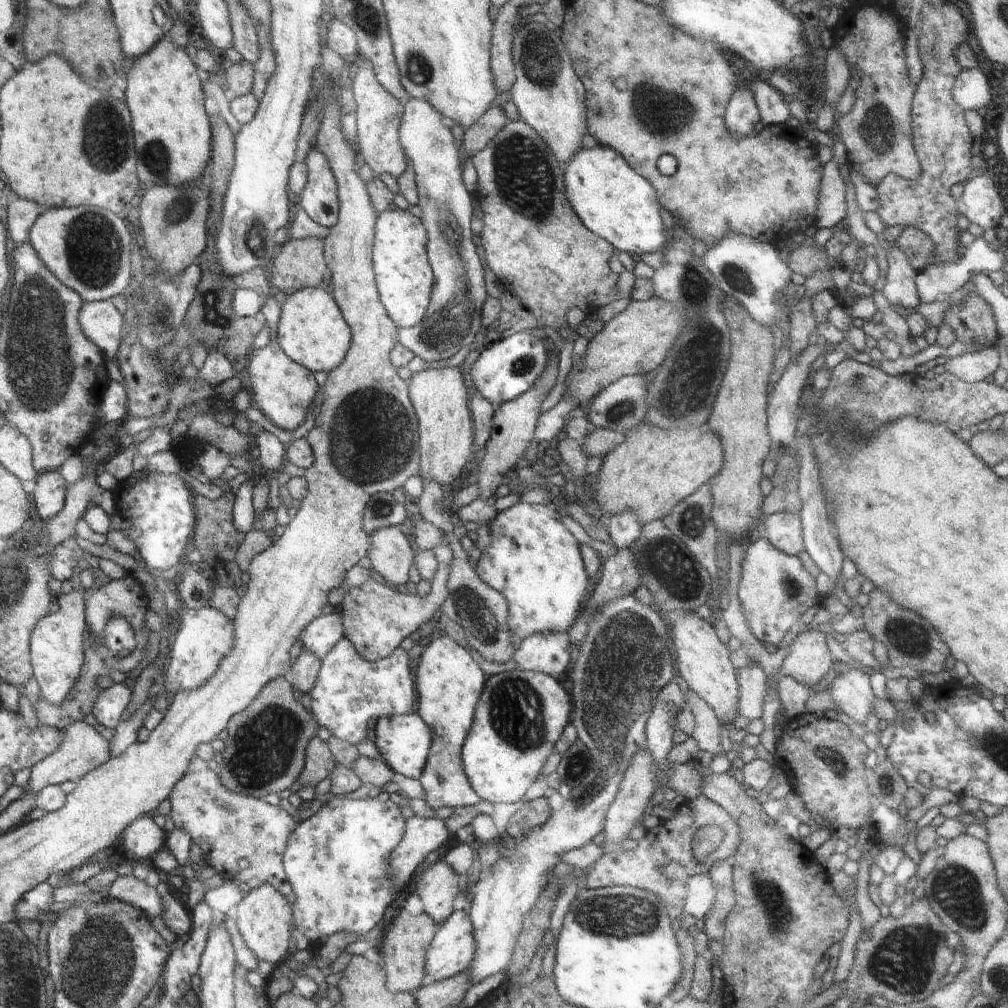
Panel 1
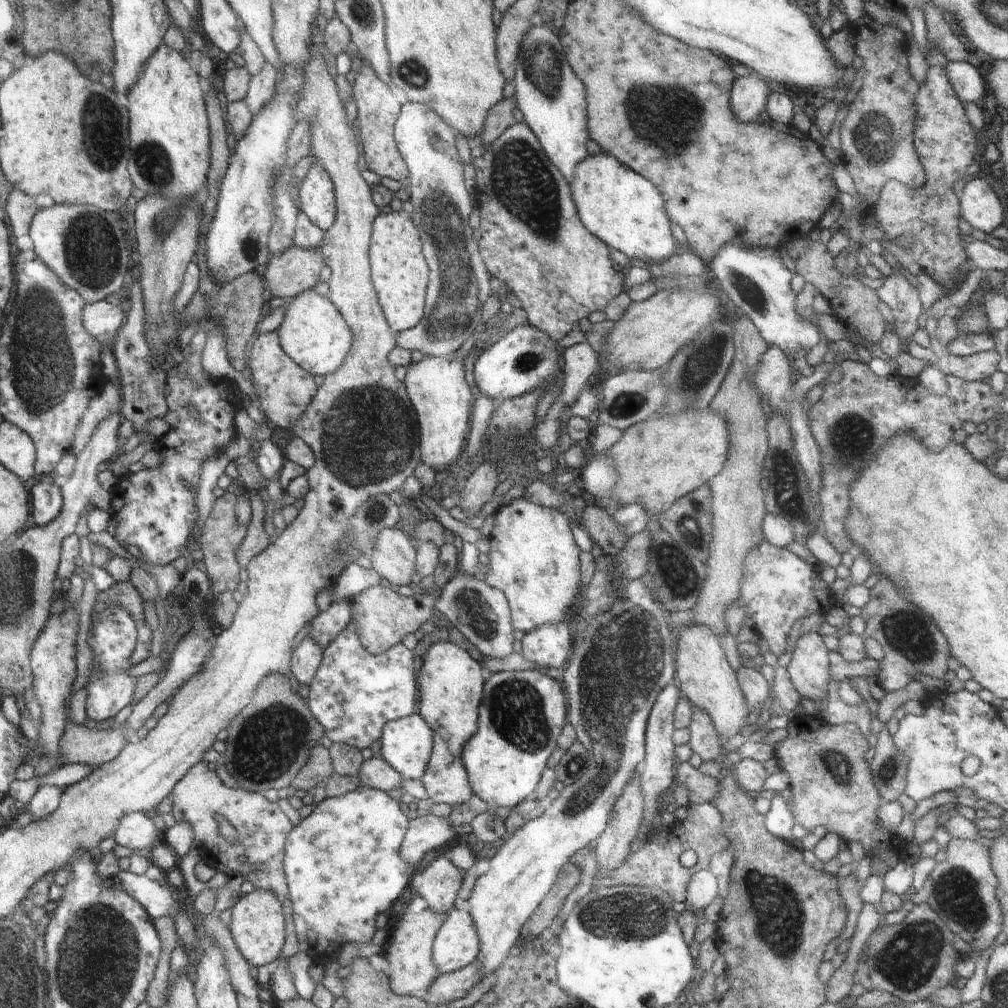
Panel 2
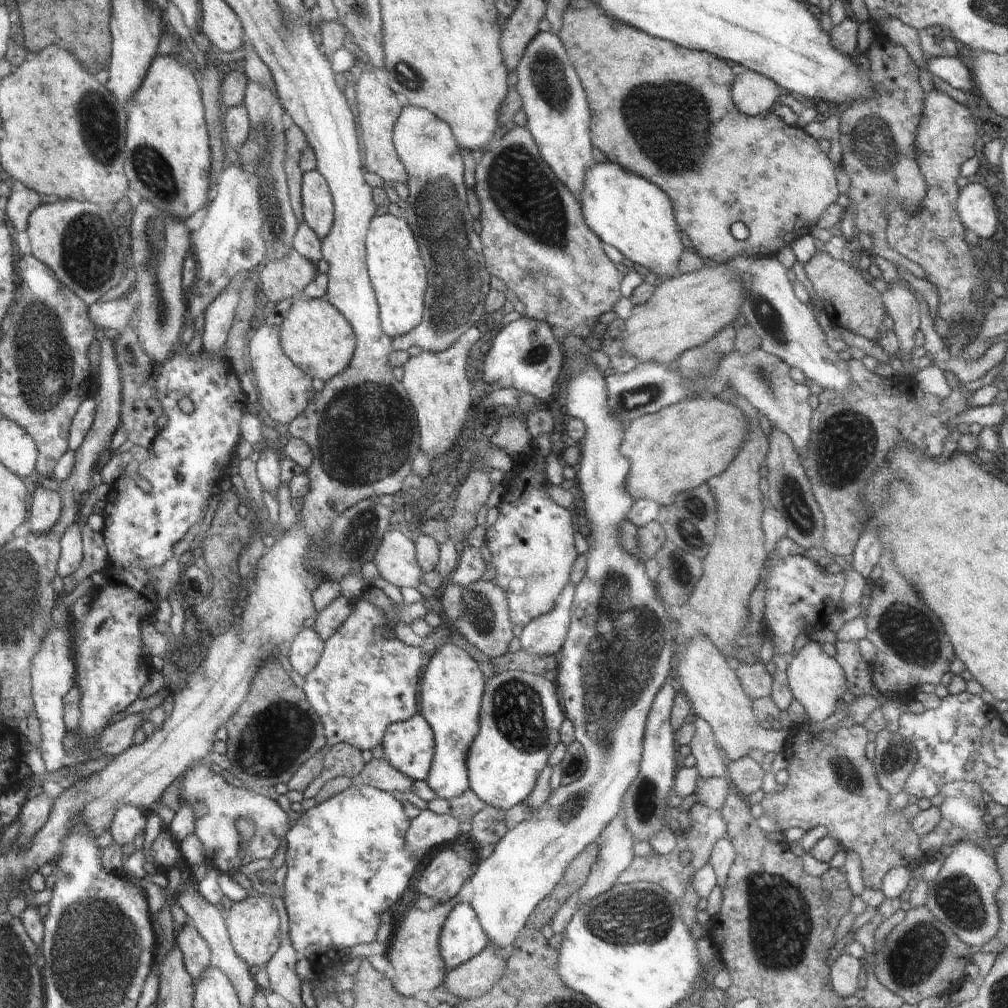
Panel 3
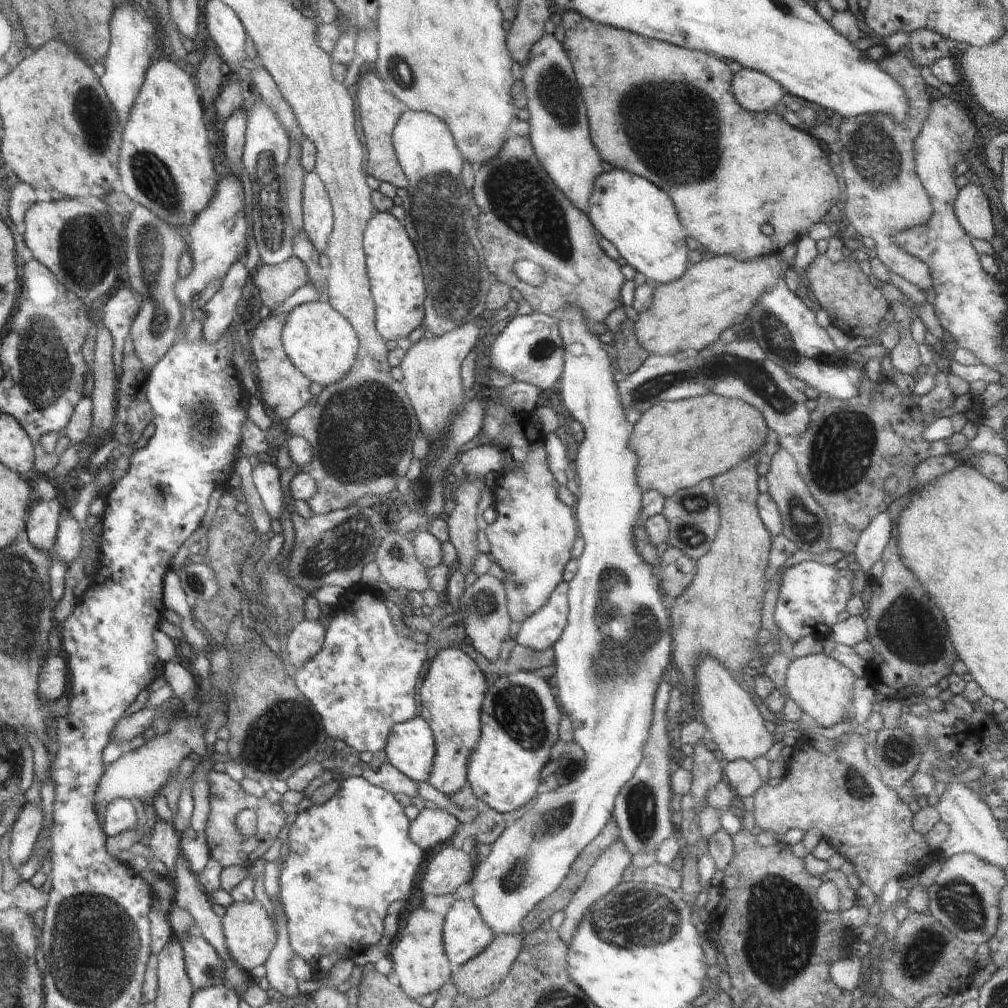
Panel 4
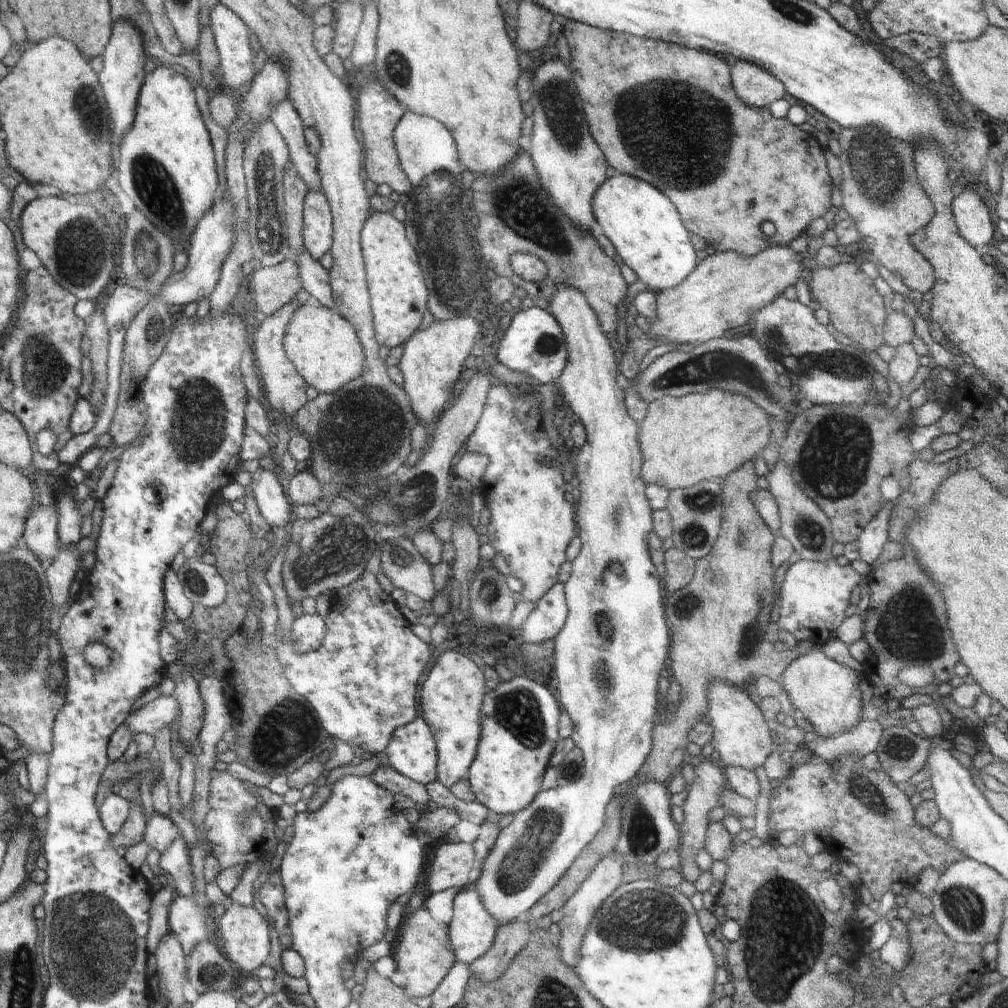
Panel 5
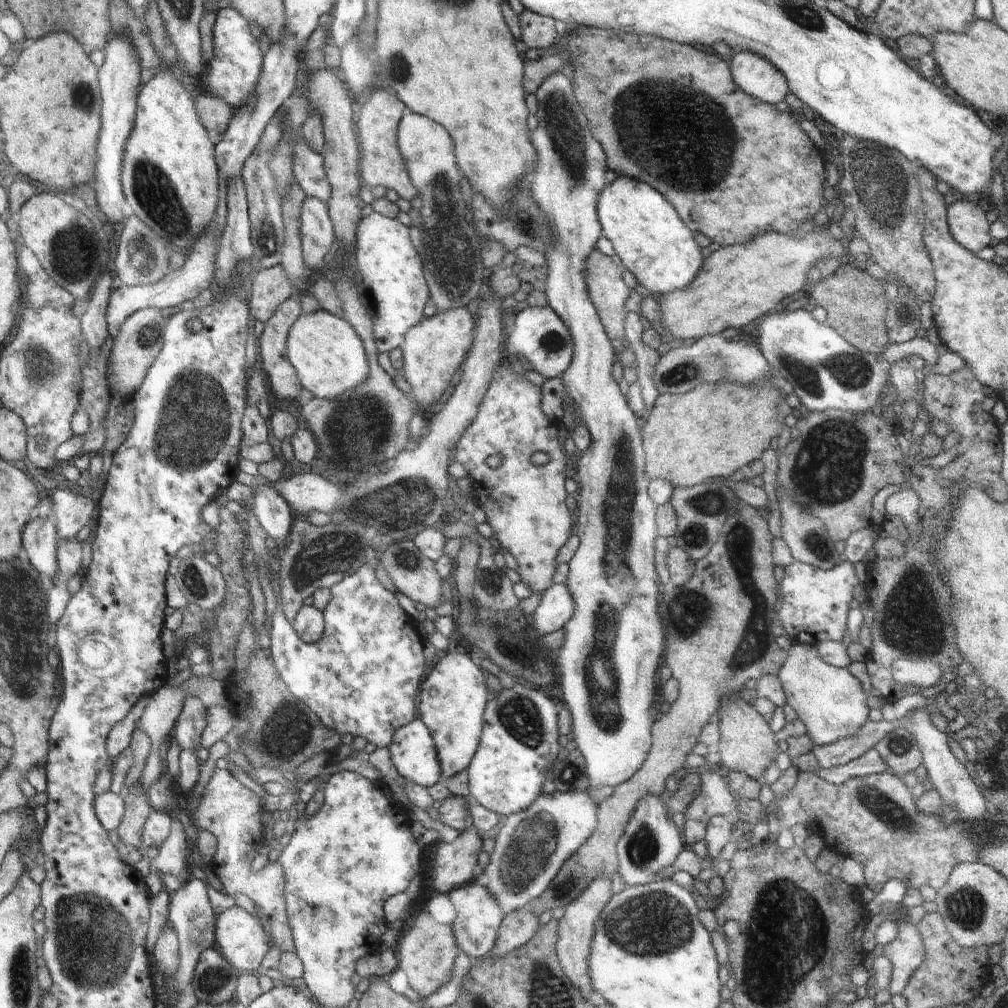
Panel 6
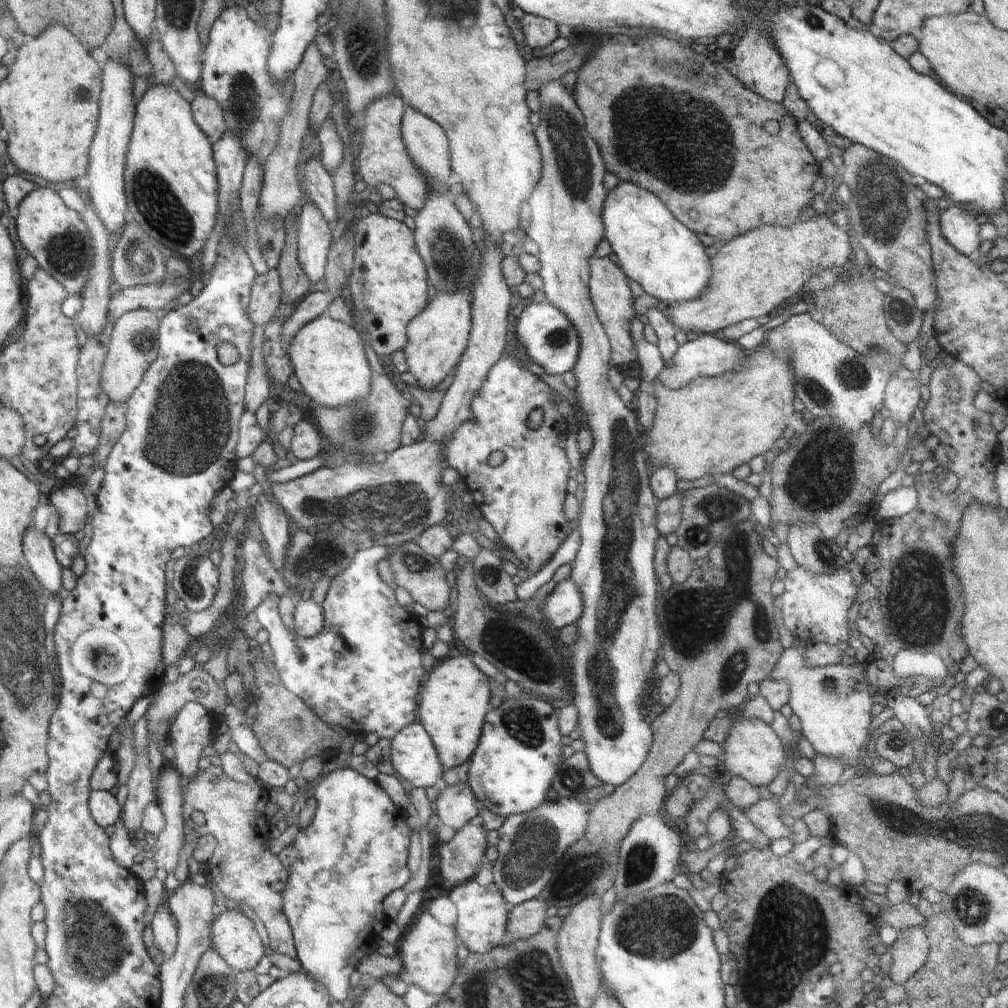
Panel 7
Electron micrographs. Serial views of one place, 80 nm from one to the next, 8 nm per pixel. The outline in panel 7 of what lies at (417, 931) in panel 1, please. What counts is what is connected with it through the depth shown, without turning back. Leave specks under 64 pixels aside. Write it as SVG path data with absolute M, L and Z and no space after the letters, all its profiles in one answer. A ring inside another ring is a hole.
M427 910L421 912L397 945L398 958L403 961L410 982L431 995L448 993L460 970L458 940L456 927L440 924Z

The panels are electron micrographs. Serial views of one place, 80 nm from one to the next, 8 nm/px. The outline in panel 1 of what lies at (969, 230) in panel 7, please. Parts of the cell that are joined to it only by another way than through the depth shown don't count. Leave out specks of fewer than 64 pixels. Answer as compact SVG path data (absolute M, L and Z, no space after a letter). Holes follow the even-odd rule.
M976 176L968 180L963 192L963 214L970 223L982 227L984 232L989 228L998 229L1000 218L1007 210L1004 210L1004 202L996 192L996 186L990 177Z

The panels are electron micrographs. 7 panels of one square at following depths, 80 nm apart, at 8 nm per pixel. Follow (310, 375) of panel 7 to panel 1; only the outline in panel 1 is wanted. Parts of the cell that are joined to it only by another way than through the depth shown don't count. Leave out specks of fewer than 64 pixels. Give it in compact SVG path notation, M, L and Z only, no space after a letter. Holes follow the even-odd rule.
M321 287L298 290L281 303L277 339L280 349L293 362L314 374L332 371L334 366L341 365L351 346L352 332L349 324L344 322L341 308L336 304Z

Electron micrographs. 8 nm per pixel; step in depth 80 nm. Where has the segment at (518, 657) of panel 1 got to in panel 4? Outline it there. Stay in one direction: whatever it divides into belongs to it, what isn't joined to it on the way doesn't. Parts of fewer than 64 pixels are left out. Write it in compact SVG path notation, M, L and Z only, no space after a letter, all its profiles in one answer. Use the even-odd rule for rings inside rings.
M563 581L549 602L520 624L517 642L534 650L546 650L565 633L569 617L569 584Z

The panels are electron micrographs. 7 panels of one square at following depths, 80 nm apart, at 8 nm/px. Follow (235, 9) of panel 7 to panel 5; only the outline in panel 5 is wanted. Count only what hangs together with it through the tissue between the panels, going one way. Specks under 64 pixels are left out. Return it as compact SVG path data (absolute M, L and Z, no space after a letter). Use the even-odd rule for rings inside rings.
M220 2L210 10L209 26L213 32L220 57L221 90L232 91L238 95L238 88L256 76L253 62L260 59L260 56L254 55L250 42L248 42L249 27L245 25L245 21L235 11L230 10L230 7L224 6Z

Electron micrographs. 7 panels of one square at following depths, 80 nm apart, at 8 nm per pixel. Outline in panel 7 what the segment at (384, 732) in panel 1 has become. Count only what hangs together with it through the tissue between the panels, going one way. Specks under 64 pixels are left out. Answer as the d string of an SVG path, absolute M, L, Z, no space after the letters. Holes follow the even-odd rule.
M420 721L406 725L391 739L391 761L396 775L411 788L427 789L442 776L436 747Z

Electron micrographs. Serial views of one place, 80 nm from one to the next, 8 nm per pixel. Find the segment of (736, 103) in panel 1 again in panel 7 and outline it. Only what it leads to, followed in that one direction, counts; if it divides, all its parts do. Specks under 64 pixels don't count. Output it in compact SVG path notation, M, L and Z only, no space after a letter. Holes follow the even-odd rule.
M757 27L744 30L742 36L735 40L729 52L732 62L734 62L733 68L737 74L737 79L745 87L754 91L757 95L769 99L770 102L782 103L786 88L790 84L789 70L771 41Z

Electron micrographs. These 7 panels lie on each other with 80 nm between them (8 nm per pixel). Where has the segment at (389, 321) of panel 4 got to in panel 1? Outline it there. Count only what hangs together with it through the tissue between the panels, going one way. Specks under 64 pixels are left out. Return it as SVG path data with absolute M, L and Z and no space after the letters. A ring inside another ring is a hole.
M395 207L380 213L377 221L377 239L373 242L373 271L377 274L377 286L386 314L400 328L412 328L422 321L430 303L434 275L426 254L426 230L422 222L409 210Z

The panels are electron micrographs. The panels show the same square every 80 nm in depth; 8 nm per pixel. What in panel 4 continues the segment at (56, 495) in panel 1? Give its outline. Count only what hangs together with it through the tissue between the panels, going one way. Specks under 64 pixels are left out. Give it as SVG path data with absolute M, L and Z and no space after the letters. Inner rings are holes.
M36 499L27 533L30 542L40 548L53 552L57 548L64 511L60 500Z

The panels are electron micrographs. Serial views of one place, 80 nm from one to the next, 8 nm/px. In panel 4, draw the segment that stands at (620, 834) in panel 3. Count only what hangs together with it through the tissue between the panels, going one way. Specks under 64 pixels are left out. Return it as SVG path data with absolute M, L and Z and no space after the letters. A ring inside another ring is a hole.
M619 832L618 840L602 853L601 858L589 871L585 883L573 895L572 901L563 911L564 922L557 931L566 944L572 940L580 920L584 920L584 914L592 908L592 904L596 904L608 892L615 890L623 881L624 872L631 865L632 857L624 842L620 840Z

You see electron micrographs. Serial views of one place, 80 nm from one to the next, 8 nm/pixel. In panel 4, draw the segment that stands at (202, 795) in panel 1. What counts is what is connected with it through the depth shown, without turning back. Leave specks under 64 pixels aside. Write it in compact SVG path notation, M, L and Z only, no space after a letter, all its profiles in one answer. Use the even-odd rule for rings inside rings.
M213 769L208 772L208 785L210 790L210 812L204 828L206 844L210 849L210 857L220 862L221 868L230 866L250 865L256 858L262 855L272 847L275 842L268 835L272 832L272 824L280 824L280 818L284 818L283 808L278 804L268 802L266 798L256 798L246 793L239 782L236 782L225 772L215 772ZM246 809L253 809L258 814L258 834L252 836L243 836L236 825L237 814Z

